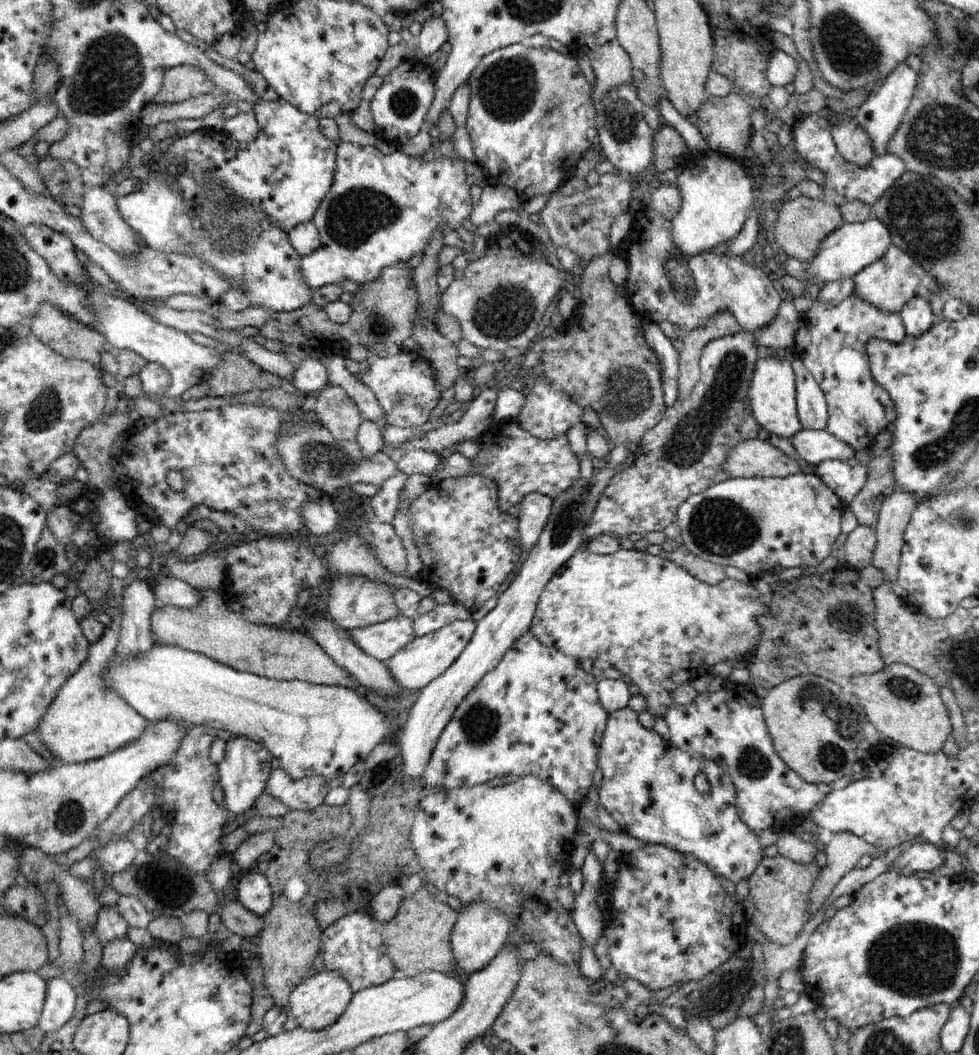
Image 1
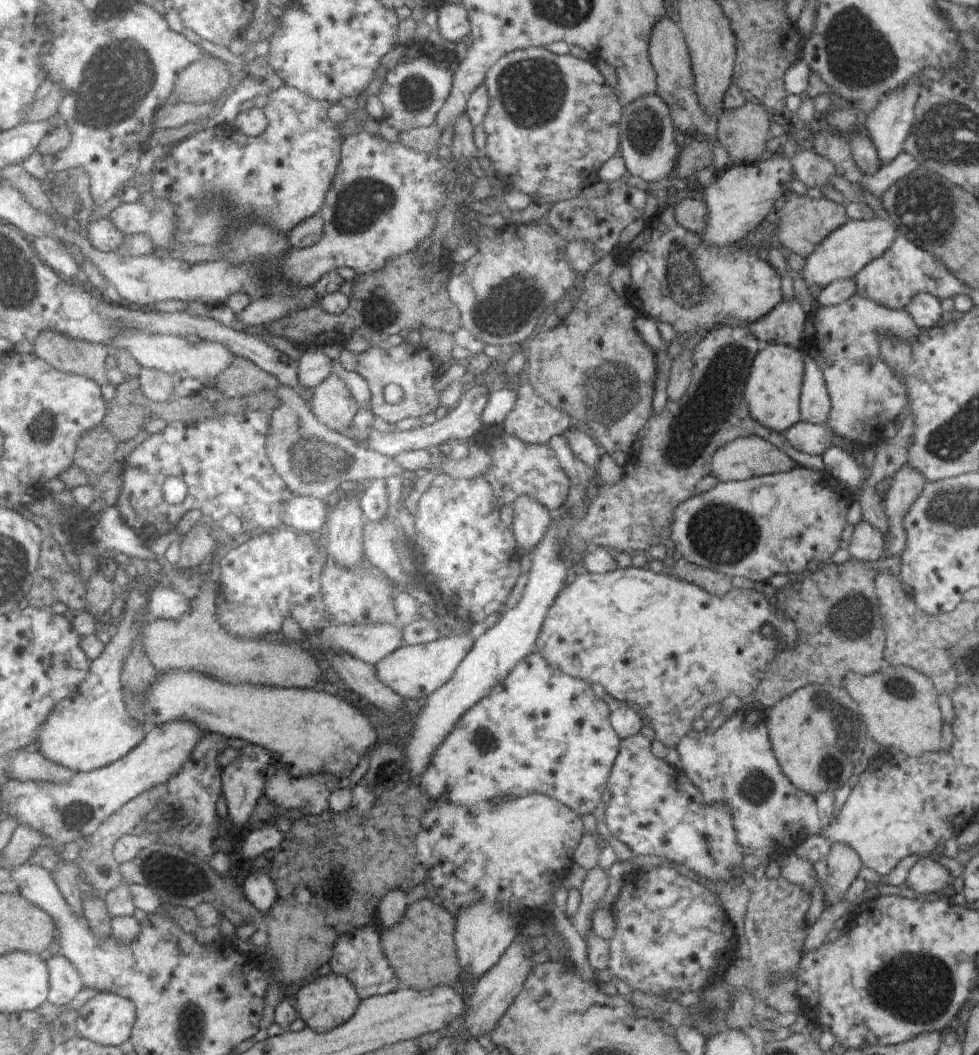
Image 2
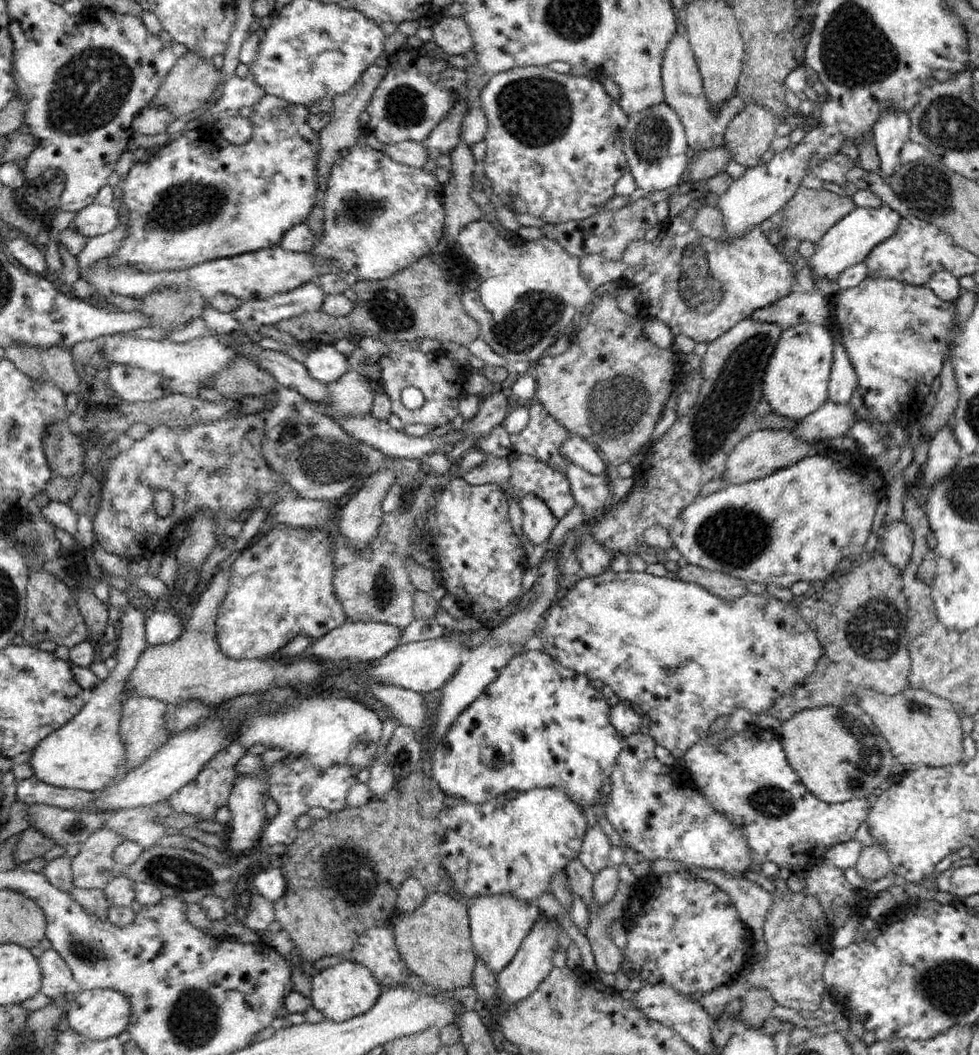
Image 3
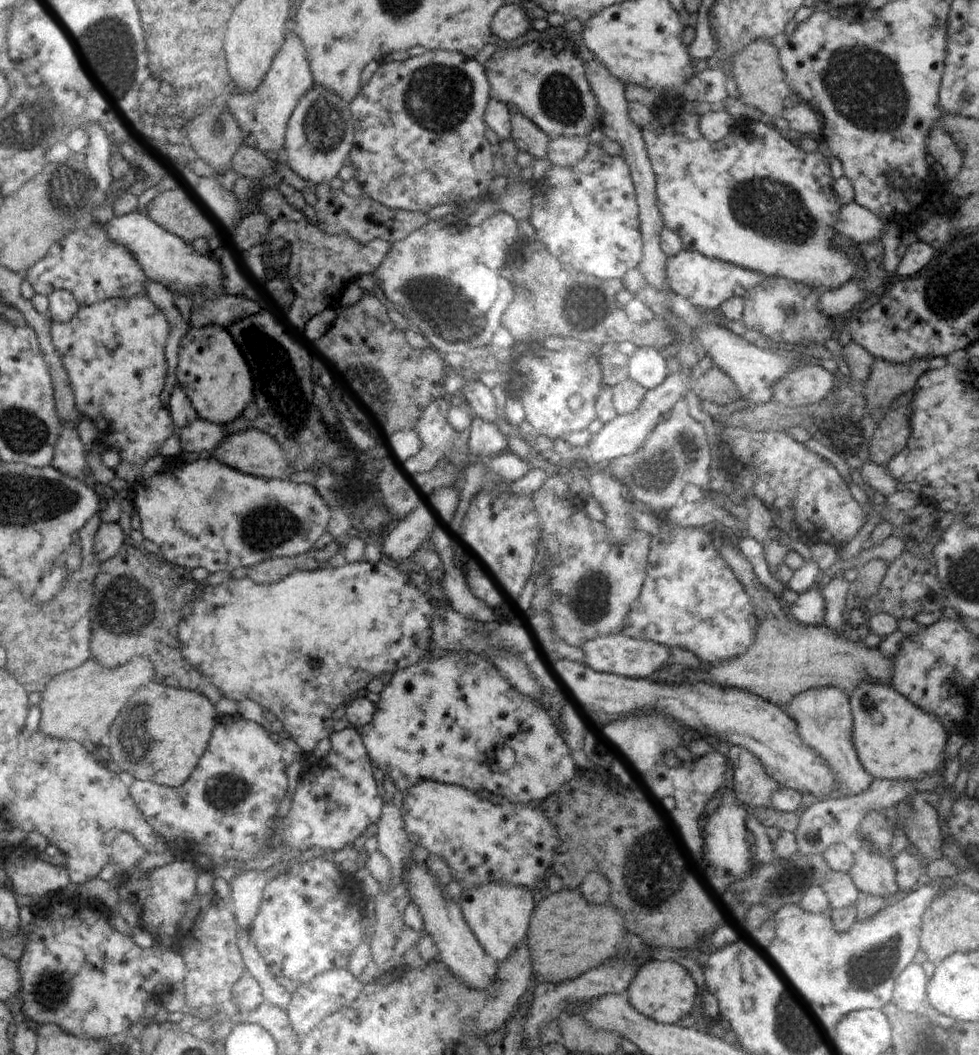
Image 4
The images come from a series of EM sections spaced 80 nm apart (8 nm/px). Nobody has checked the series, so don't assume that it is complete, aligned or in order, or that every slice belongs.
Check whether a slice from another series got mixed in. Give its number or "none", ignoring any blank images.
none

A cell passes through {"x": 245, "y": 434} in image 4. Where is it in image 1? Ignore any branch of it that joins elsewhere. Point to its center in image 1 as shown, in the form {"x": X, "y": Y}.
{"x": 758, "y": 458}

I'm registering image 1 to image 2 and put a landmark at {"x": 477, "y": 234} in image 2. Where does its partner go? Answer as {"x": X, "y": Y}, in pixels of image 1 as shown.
{"x": 472, "y": 240}

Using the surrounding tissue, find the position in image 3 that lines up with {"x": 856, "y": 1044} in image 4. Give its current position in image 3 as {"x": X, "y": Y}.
{"x": 105, "y": 1025}

